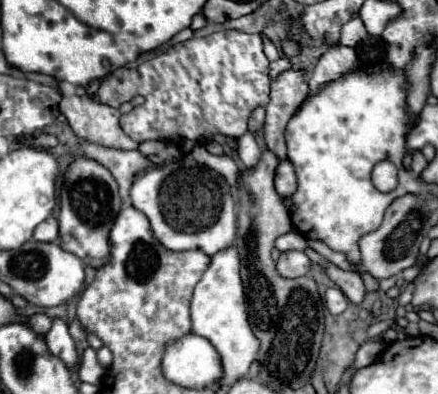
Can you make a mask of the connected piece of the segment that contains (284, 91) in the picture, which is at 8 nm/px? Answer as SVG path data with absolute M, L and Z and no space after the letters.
M288 69L278 73L270 81L270 101L266 105L266 121L264 121L264 141L270 151L278 155L278 159L286 157L286 141L284 127L290 117L296 113L298 105L308 97L308 83L304 71Z

